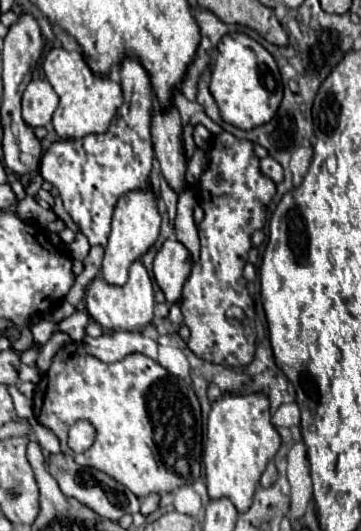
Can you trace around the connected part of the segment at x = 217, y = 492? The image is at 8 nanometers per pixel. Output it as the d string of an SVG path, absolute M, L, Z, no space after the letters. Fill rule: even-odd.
M223 392L221 398L211 404L207 422L207 444L203 462L209 496L227 496L235 504L237 512L245 512L251 506L251 498L265 466L277 454L279 446L281 436L275 426L271 426L269 402L267 398L263 398L263 394Z

